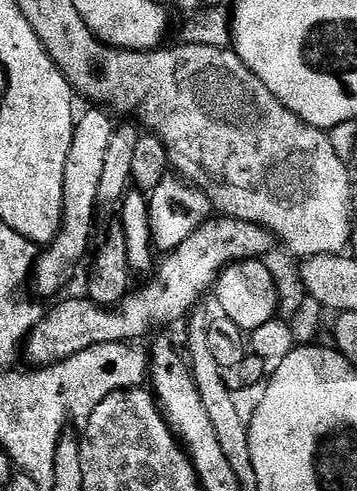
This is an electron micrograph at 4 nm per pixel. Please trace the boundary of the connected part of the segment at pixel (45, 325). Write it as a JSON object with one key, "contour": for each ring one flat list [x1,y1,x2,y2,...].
{"contour":[[212,218,164,259,167,261,160,266,159,273,157,268,144,288,136,287,116,308,99,307,87,298,60,299,56,308,48,307,43,320,25,341,26,363,28,360,28,365,50,368,65,358,73,358,73,354,81,354,81,350,102,344,139,342,162,324,186,321,196,311,195,303,214,289,223,269,243,260,260,259,272,248,273,237,264,228,230,218]]}

